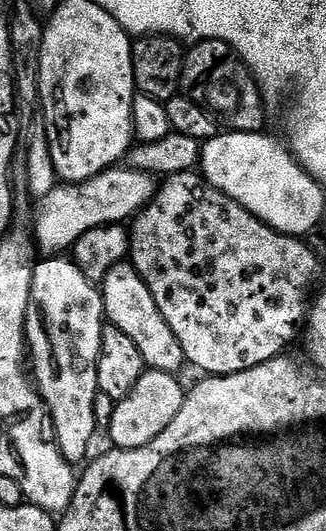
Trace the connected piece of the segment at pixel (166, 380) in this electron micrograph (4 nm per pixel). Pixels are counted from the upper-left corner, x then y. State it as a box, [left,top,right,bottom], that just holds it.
[106,370,185,451]

